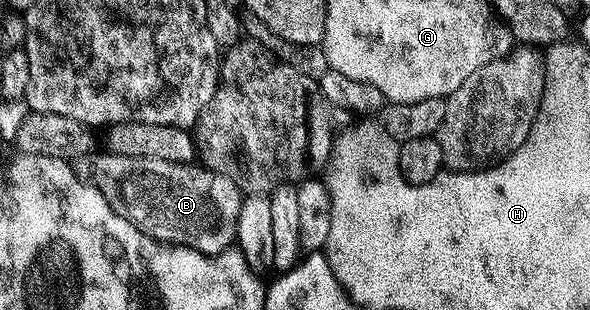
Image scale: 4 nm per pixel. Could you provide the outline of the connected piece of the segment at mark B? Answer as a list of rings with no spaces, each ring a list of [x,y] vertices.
[[[106,153],[88,154],[82,163],[82,174],[109,201],[111,208],[150,239],[164,245],[191,247],[206,255],[226,251],[235,243],[237,217],[244,196],[229,177],[221,177],[221,173],[202,165]]]

